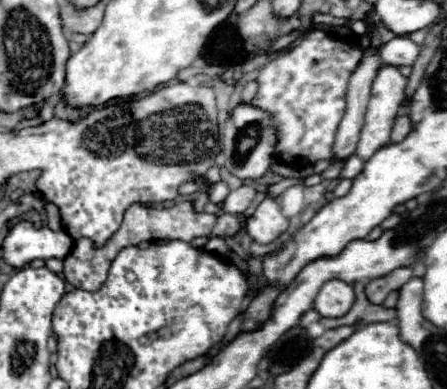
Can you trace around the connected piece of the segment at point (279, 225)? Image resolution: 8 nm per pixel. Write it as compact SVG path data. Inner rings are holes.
M267 197L259 203L255 213L247 219L247 233L257 243L271 243L289 227L287 217L283 217L277 201Z

